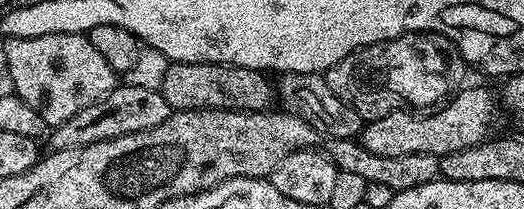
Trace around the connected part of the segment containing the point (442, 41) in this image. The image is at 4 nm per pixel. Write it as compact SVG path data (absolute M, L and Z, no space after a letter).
M406 33L386 43L352 51L352 55L327 69L324 76L328 87L332 87L345 105L356 110L363 119L369 119L383 117L397 109L440 109L463 88L466 73L466 60L447 37L439 33Z

